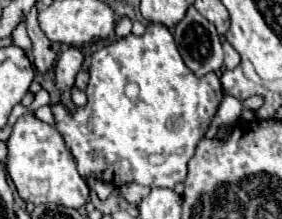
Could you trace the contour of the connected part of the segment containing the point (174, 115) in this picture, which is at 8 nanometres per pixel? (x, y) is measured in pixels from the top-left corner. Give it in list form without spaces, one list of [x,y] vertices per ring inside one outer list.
[[[148,24],[142,36],[130,34],[126,38],[118,38],[110,44],[100,46],[92,54],[88,72],[88,104],[84,108],[76,108],[76,114],[68,116],[62,104],[52,104],[52,112],[56,118],[54,126],[64,136],[68,150],[76,158],[80,176],[98,178],[114,186],[136,182],[150,188],[174,188],[178,182],[184,182],[186,164],[194,156],[196,144],[208,130],[224,96],[218,76],[212,72],[196,78],[182,62],[174,44],[174,36],[162,24]]]

